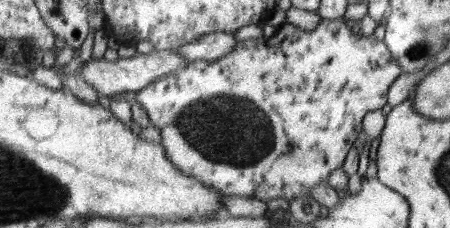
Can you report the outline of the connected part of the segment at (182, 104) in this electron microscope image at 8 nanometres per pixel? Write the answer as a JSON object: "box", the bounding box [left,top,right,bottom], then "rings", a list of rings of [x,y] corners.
{"box":[135,16,401,203],"rings":[[[343,16],[337,19],[321,19],[319,25],[308,31],[299,29],[294,25],[281,25],[273,36],[262,36],[244,41],[238,41],[235,49],[225,57],[214,61],[190,61],[187,68],[182,68],[171,75],[160,77],[159,80],[147,85],[136,92],[135,99],[143,106],[149,122],[161,135],[160,144],[164,146],[169,161],[177,166],[183,173],[196,177],[205,185],[215,188],[225,196],[240,195],[246,198],[255,198],[267,203],[271,199],[285,198],[290,201],[297,195],[311,193],[317,184],[327,183],[329,173],[343,167],[347,152],[353,147],[355,141],[361,136],[363,118],[372,111],[386,108],[388,91],[397,76],[401,75],[400,68],[392,61],[391,53],[383,40],[373,35],[357,36],[352,24],[345,21]]]}

